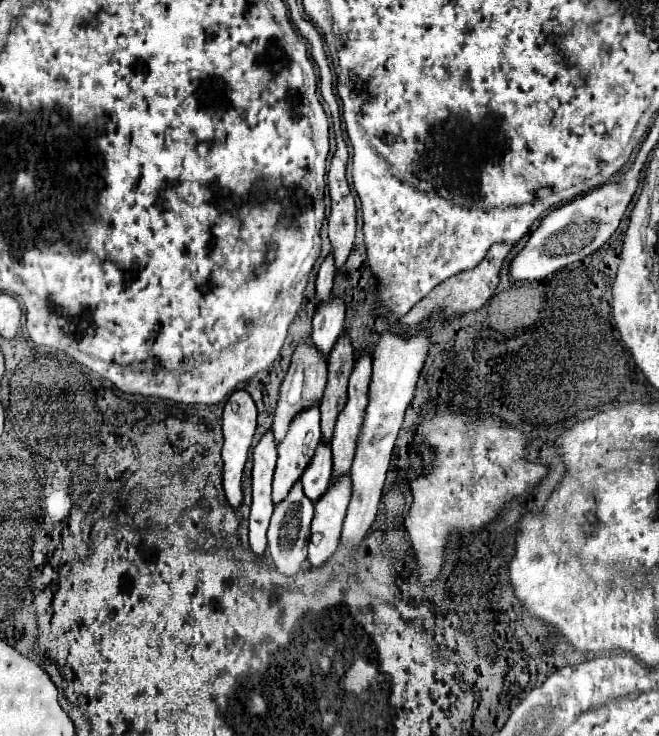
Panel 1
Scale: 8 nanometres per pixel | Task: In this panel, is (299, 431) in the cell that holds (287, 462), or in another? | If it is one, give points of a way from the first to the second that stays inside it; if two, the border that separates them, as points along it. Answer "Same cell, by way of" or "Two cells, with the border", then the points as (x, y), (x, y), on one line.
Same cell, by way of (291, 447)

